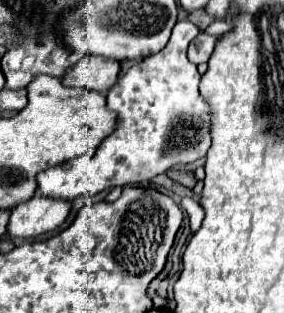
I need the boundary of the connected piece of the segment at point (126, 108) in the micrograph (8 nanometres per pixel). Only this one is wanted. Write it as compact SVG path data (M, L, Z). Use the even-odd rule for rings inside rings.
M177 22L161 52L147 56L129 68L107 94L107 108L117 114L117 128L101 142L93 156L83 154L41 172L37 176L41 196L75 200L119 184L141 184L173 166L199 160L207 154L211 146L211 112L197 90L197 66L187 58L187 46L197 34L199 28L193 22Z

